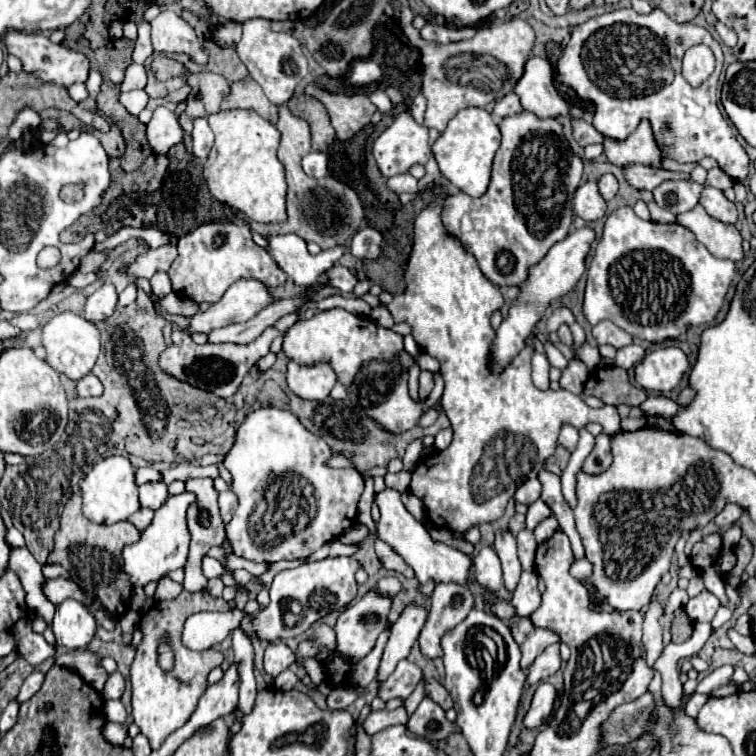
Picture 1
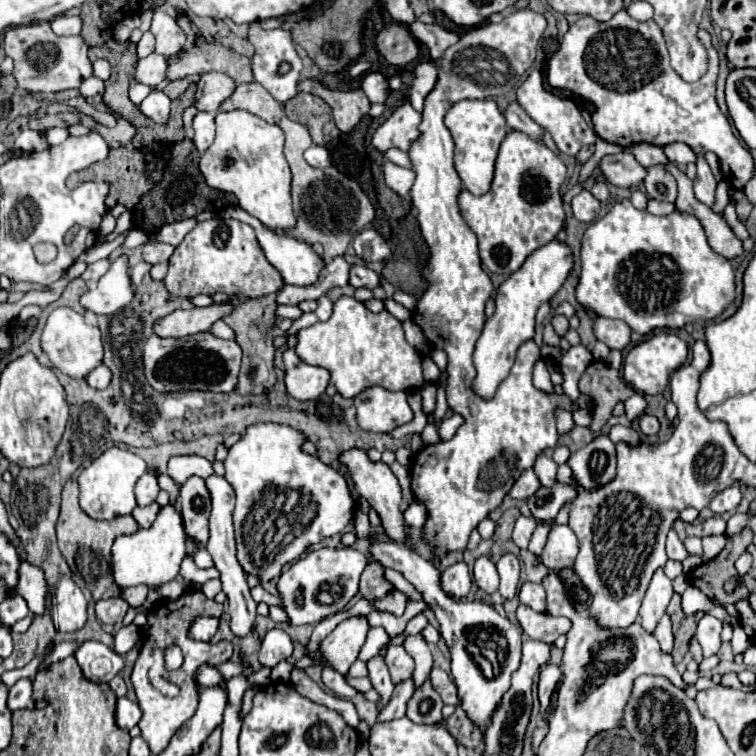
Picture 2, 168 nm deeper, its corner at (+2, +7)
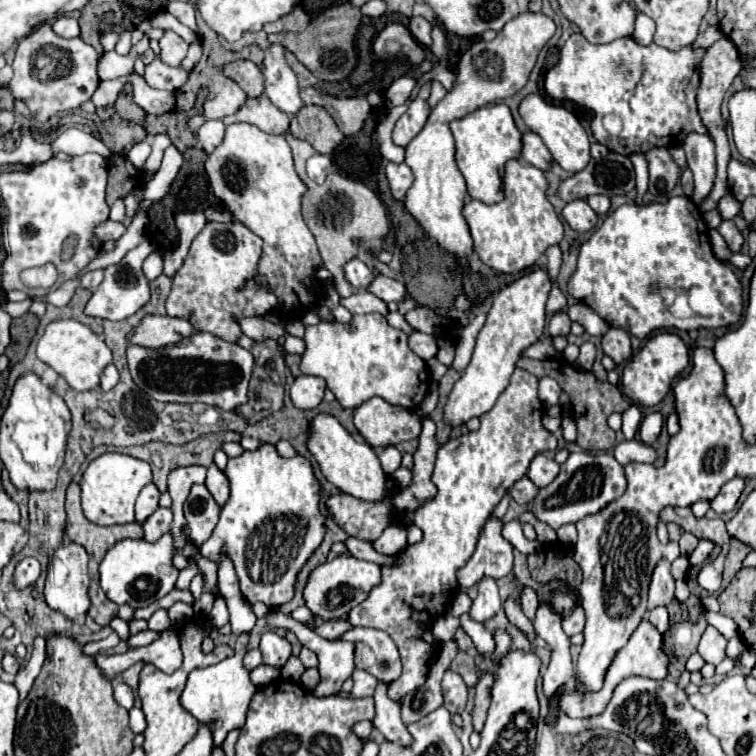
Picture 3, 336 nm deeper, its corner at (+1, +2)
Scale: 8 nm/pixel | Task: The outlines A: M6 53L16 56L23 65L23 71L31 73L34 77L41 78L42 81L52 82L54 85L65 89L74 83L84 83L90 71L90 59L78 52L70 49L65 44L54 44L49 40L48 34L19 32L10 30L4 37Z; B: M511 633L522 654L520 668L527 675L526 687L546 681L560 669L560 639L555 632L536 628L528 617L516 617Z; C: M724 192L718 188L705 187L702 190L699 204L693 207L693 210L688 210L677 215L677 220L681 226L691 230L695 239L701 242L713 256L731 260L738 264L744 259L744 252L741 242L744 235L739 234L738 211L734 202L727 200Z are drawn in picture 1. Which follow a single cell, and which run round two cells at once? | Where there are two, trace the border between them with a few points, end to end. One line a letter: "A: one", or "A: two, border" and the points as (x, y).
A: one
B: two, border (558, 643), (553, 642), (550, 644), (532, 662), (527, 673)
C: two, border (700, 203), (716, 219), (736, 225)

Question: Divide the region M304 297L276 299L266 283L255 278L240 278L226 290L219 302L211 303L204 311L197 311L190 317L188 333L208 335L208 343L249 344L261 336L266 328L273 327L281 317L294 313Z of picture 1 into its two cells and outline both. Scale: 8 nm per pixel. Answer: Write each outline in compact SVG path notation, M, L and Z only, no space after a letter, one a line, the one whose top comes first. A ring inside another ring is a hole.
M240 278L226 290L219 302L190 317L188 333L208 335L211 330L228 324L246 322L266 306L276 302L272 289L255 278Z
M304 297L276 299L275 303L266 306L246 322L228 324L211 330L208 343L249 344L261 336L266 328L273 327L273 323L278 322L281 317L294 313L303 301Z

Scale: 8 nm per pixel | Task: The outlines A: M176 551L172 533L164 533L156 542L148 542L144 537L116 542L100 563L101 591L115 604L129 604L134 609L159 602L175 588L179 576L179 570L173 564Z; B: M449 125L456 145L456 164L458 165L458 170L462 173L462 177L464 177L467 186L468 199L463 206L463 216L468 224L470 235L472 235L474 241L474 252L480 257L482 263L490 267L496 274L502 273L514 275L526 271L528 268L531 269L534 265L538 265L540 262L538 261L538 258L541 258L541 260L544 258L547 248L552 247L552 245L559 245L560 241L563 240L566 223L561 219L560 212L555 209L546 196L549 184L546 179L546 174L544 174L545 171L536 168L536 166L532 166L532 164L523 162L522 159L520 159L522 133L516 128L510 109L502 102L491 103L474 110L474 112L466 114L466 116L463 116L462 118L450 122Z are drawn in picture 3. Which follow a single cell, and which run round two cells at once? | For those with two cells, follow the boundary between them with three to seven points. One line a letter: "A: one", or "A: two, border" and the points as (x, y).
A: one
B: two, border (519, 159), (513, 157), (504, 165), (503, 197), (499, 201), (488, 204), (468, 198)

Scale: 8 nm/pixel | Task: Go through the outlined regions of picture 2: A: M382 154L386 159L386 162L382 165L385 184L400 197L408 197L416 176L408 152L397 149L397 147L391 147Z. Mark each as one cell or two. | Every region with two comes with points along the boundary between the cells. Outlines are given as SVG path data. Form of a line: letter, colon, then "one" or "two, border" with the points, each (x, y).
A: two, border (386, 161), (389, 160), (401, 166), (411, 168)

